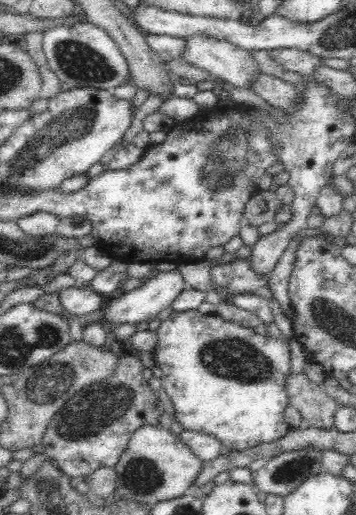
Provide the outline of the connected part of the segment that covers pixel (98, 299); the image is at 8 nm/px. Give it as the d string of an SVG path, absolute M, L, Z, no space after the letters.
M89 285L62 288L56 292L61 306L74 315L85 315L100 310L108 302L105 296L97 294Z

